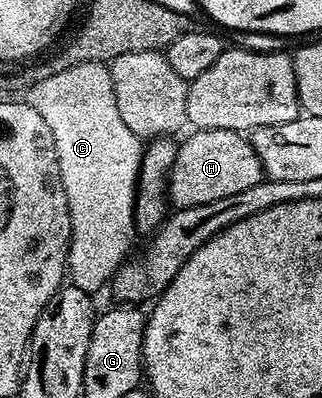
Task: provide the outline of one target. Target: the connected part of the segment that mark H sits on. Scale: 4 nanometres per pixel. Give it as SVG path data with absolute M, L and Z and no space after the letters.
M194 129L189 133L191 135L186 140L178 143L178 152L172 161L172 169L166 180L166 194L175 208L208 205L208 201L220 201L220 197L232 197L232 193L241 193L263 179L262 166L243 132L228 129L207 131Z

